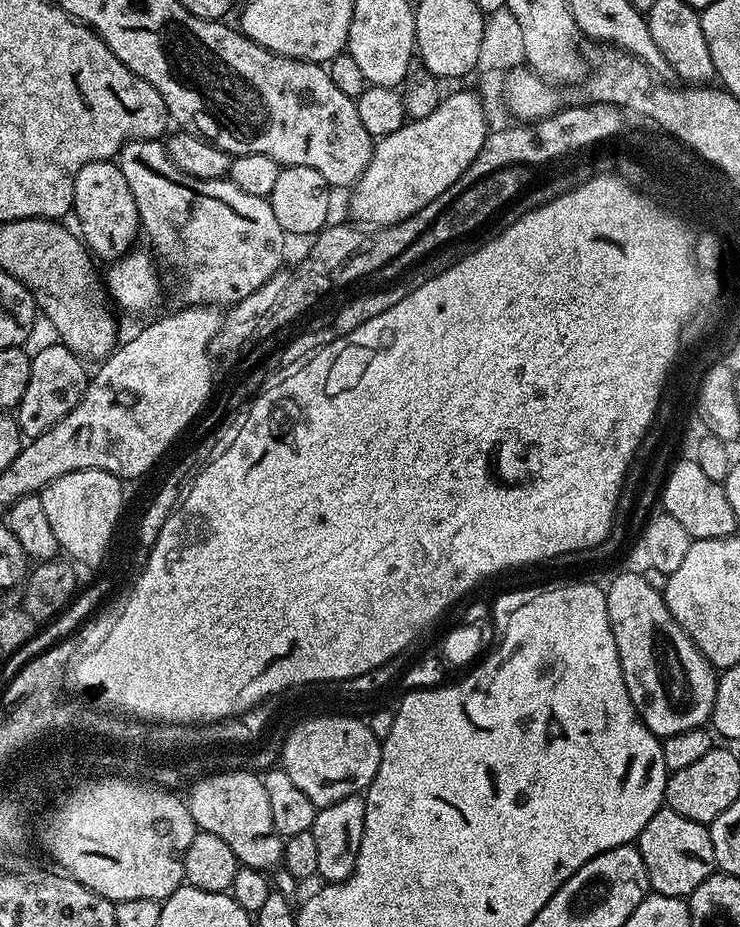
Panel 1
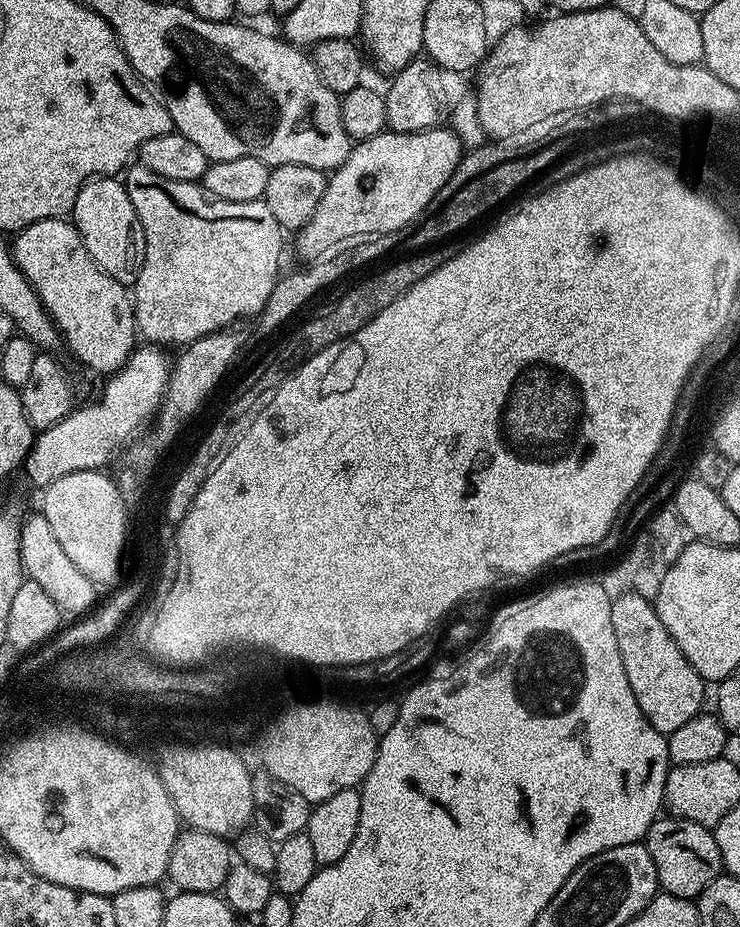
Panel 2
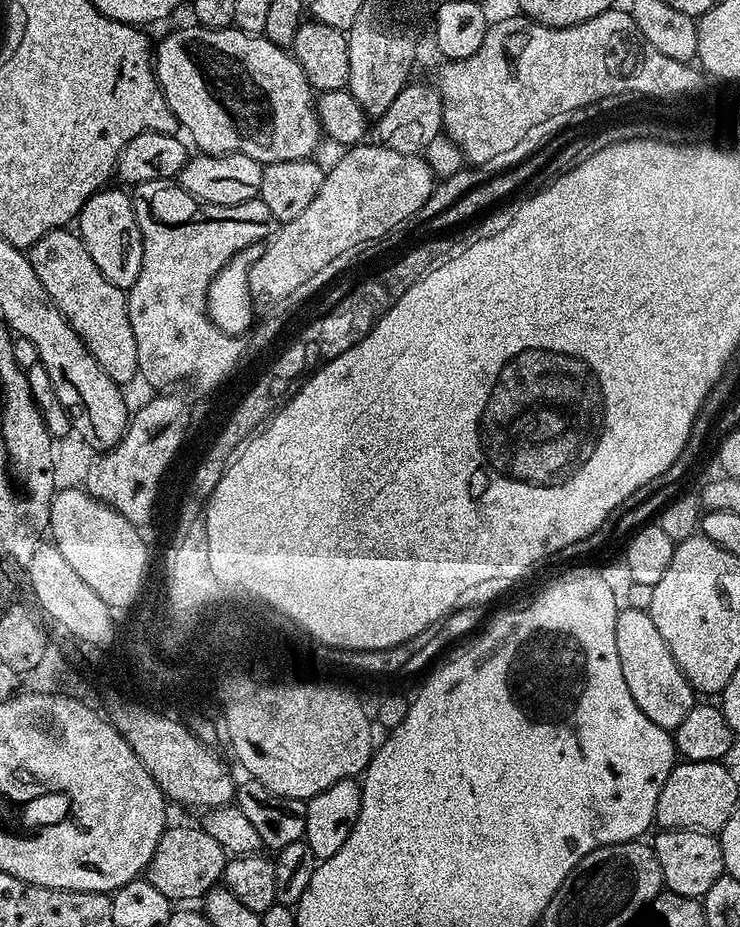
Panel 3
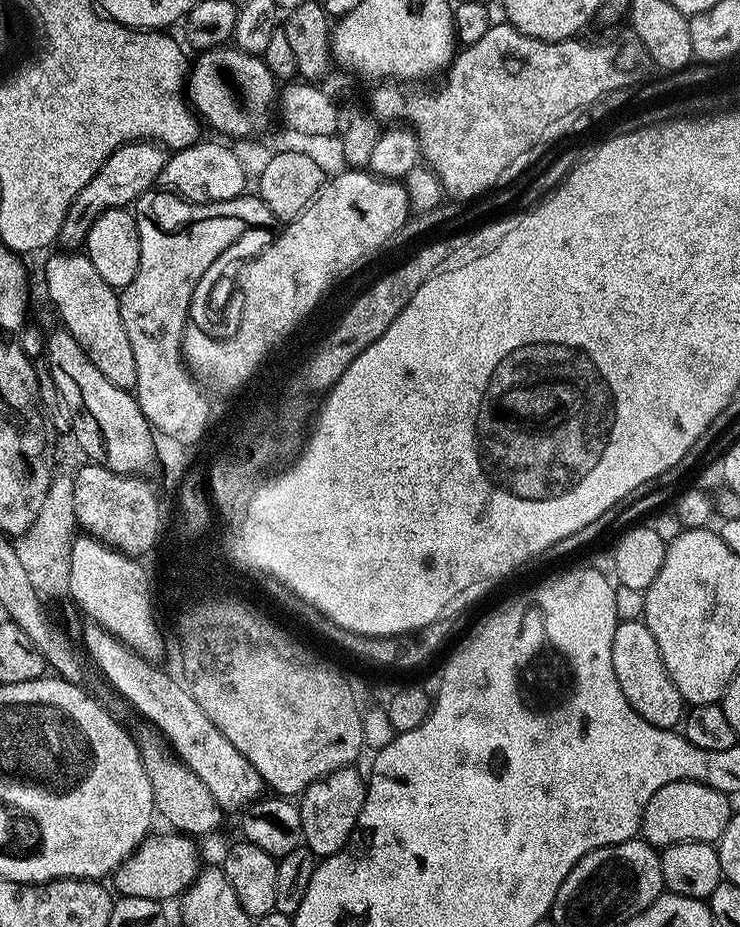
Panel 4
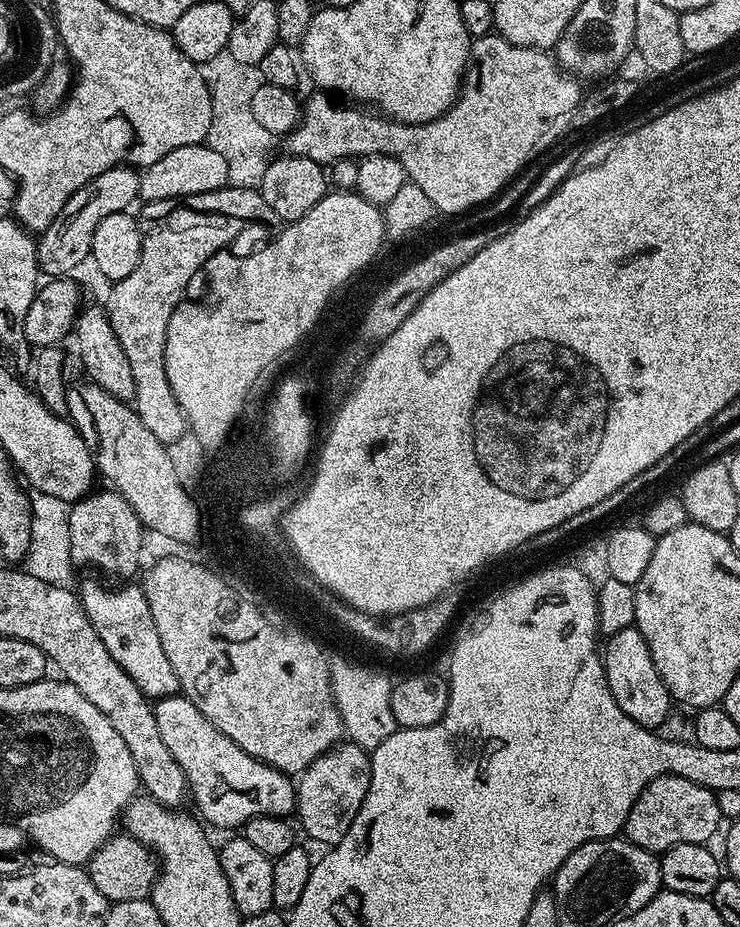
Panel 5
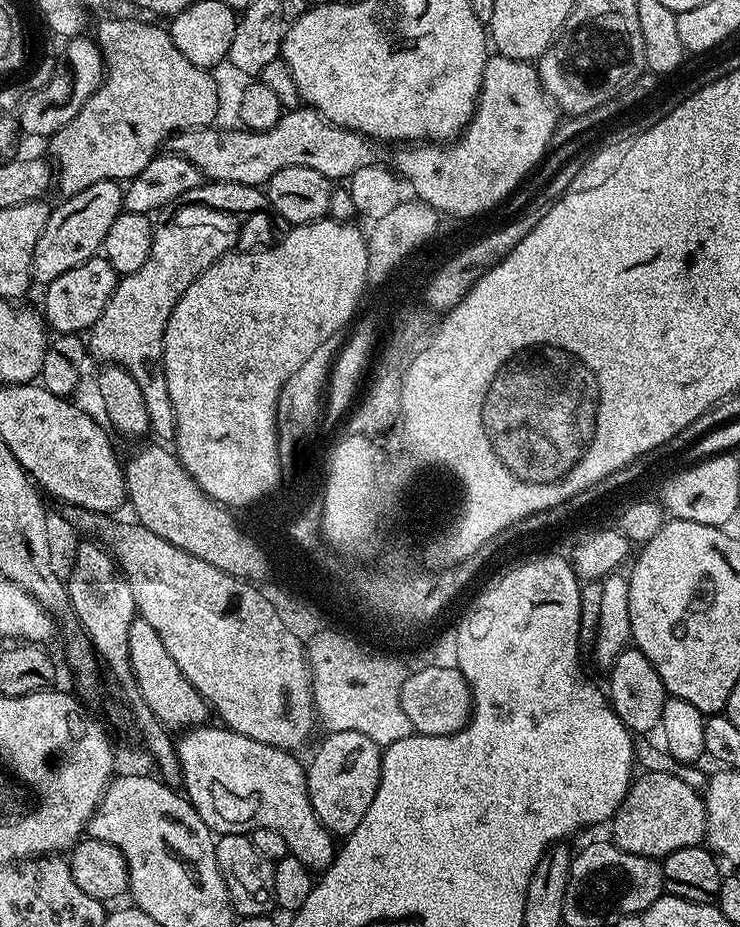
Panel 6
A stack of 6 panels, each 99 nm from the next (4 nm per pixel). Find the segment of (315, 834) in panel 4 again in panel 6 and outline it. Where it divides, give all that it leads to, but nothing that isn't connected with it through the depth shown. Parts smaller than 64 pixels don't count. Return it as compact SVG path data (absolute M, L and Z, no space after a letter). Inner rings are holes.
M358 730L328 732L325 737L317 746L312 761L306 764L310 806L314 806L314 814L326 831L333 837L343 838L362 822L362 814L366 814L370 802L374 802L380 781L382 748L366 734L358 734Z

